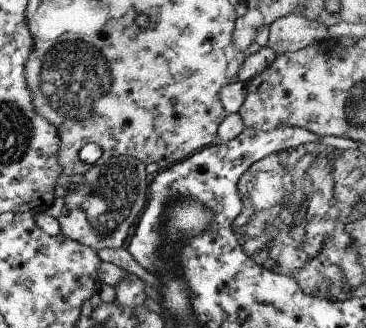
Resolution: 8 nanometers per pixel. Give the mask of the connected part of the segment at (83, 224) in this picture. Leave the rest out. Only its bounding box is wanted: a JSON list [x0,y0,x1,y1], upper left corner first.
[56,157,147,251]

